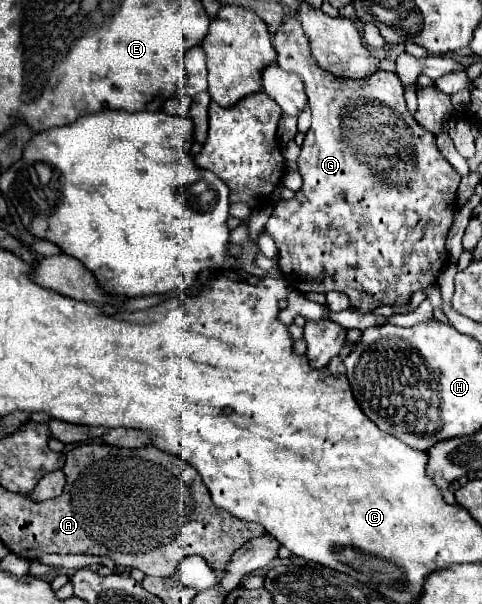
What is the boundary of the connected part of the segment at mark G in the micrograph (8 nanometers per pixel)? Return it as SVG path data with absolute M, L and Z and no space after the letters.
M285 16L283 26L279 28L279 32L273 36L273 46L277 50L277 64L283 70L291 70L297 72L303 82L305 82L305 92L309 98L309 106L313 110L313 124L309 128L309 132L305 134L305 142L301 148L301 154L297 158L297 170L303 178L303 188L295 192L295 196L291 200L277 200L273 204L273 212L265 224L265 232L269 232L269 236L275 240L277 248L279 248L279 258L283 260L285 256L295 256L295 262L285 268L289 280L293 282L301 282L307 284L309 290L313 292L343 292L349 296L351 306L357 308L363 314L375 312L379 306L393 306L393 308L407 308L411 304L411 296L419 290L425 290L427 286L435 284L437 276L441 274L441 268L445 268L445 236L449 232L449 226L453 222L453 214L455 214L455 192L459 186L459 172L445 160L445 156L439 152L437 144L435 144L435 136L431 136L431 132L427 132L425 128L419 128L419 124L415 122L413 114L407 108L407 102L403 98L403 84L401 80L393 74L393 72L375 72L367 78L361 80L351 80L351 78L337 78L331 72L321 70L315 60L311 60L311 52L309 52L309 40L301 30L301 24L293 18L293 16Z

